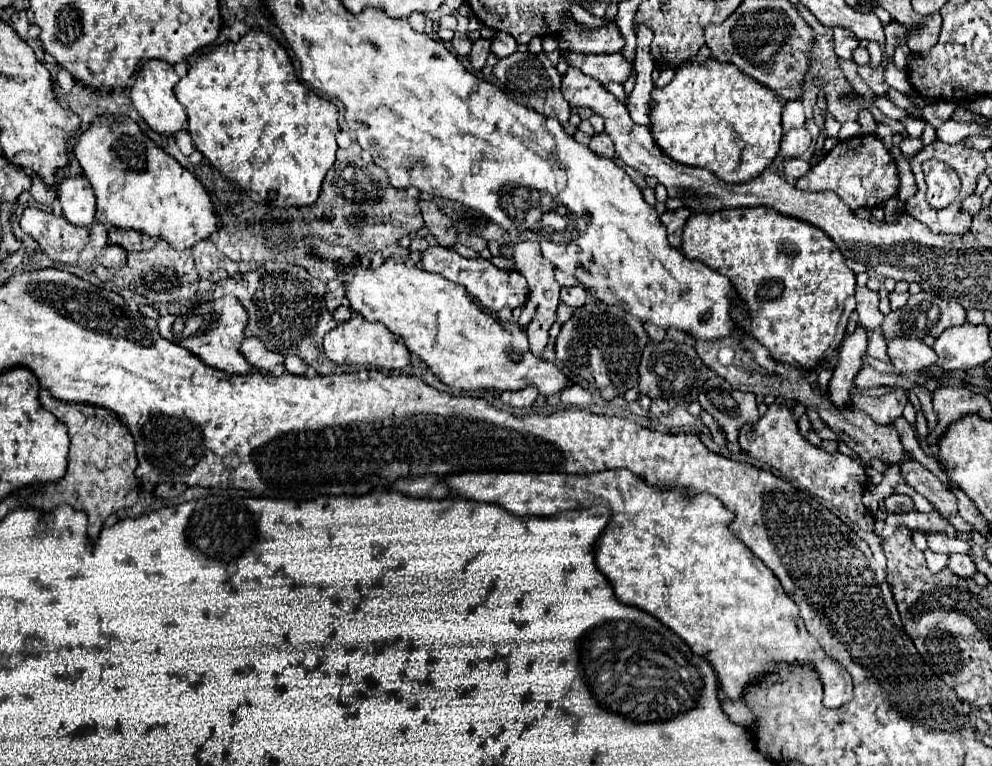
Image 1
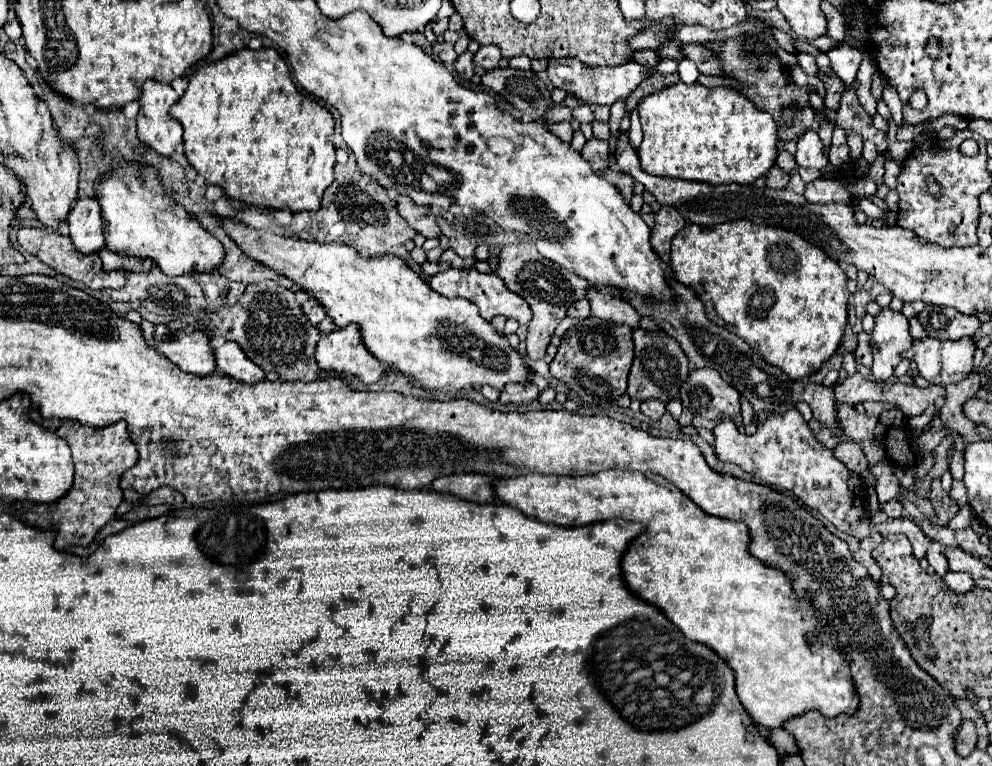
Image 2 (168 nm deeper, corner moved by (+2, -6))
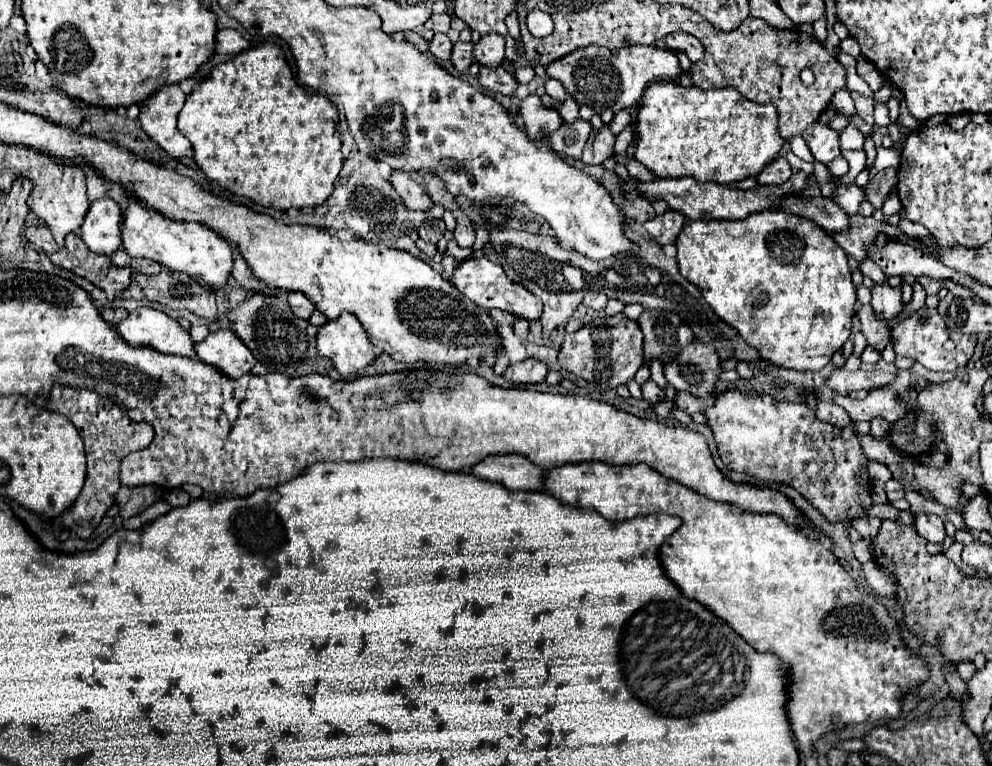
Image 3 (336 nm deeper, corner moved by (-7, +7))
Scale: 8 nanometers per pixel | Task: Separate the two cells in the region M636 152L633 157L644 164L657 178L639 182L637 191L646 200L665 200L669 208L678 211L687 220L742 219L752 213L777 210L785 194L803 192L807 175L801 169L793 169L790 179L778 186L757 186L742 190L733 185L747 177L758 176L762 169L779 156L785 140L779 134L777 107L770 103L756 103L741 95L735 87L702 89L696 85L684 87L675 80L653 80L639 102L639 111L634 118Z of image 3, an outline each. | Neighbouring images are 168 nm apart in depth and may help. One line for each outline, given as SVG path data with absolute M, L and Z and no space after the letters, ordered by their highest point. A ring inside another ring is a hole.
M653 80L647 84L646 91L643 90L634 121L637 146L633 157L657 178L694 178L733 186L737 181L758 176L768 163L779 156L786 142L779 134L777 107L751 101L731 86L702 89L696 85L684 87L675 80Z
M793 169L790 179L778 186L757 186L742 190L732 185L719 185L719 183L698 181L694 178L656 178L645 183L639 182L637 191L646 200L665 200L669 208L678 211L687 220L698 219L742 219L752 213L765 210L777 210L781 204L781 197L785 194L803 192L807 186L807 175L801 169Z

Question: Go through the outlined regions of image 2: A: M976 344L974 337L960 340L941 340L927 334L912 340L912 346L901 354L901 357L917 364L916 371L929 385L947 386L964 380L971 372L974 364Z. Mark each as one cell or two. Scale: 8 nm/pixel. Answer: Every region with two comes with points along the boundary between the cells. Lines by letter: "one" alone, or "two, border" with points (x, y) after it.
A: one

